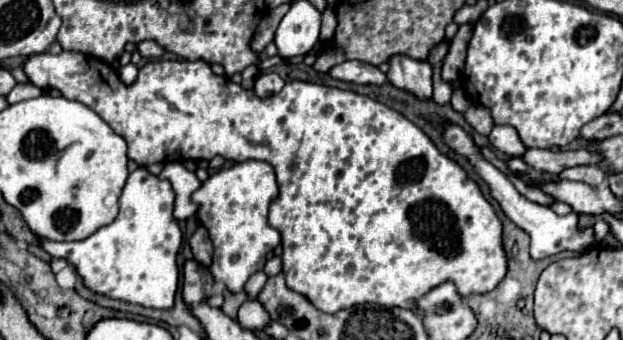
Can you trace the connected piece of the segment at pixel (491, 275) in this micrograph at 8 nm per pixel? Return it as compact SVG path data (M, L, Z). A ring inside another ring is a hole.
M62 51L60 55L52 55L52 53L34 55L24 65L24 71L36 87L58 89L66 99L80 101L92 111L96 111L120 137L124 137L124 141L128 143L128 157L142 167L148 167L154 163L186 161L186 159L210 161L214 155L222 155L224 159L230 159L230 161L256 159L256 161L270 163L276 171L280 195L270 205L268 223L274 229L278 229L282 235L282 247L284 247L282 263L284 263L286 285L290 285L290 289L308 297L310 303L324 313L338 313L342 309L350 309L354 305L364 305L364 303L414 309L416 299L426 295L430 289L434 289L434 285L440 285L442 281L454 281L458 285L458 293L466 297L470 293L492 291L506 275L506 253L502 253L502 223L496 217L492 205L482 195L480 187L464 173L464 169L456 161L442 155L434 147L434 143L412 121L408 121L398 111L366 95L358 95L354 91L344 91L338 87L306 83L306 81L290 81L284 85L284 89L278 95L260 99L252 89L246 91L238 83L230 81L228 77L214 75L206 61L152 61L140 69L138 81L128 87L128 85L122 85L118 73L108 63L98 61L94 57L86 57L84 53L74 53L74 51Z

